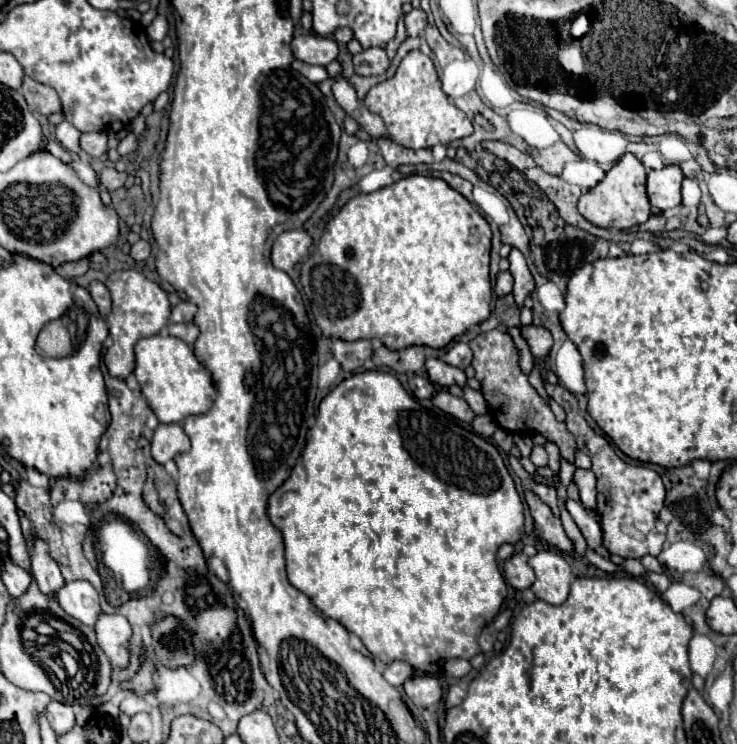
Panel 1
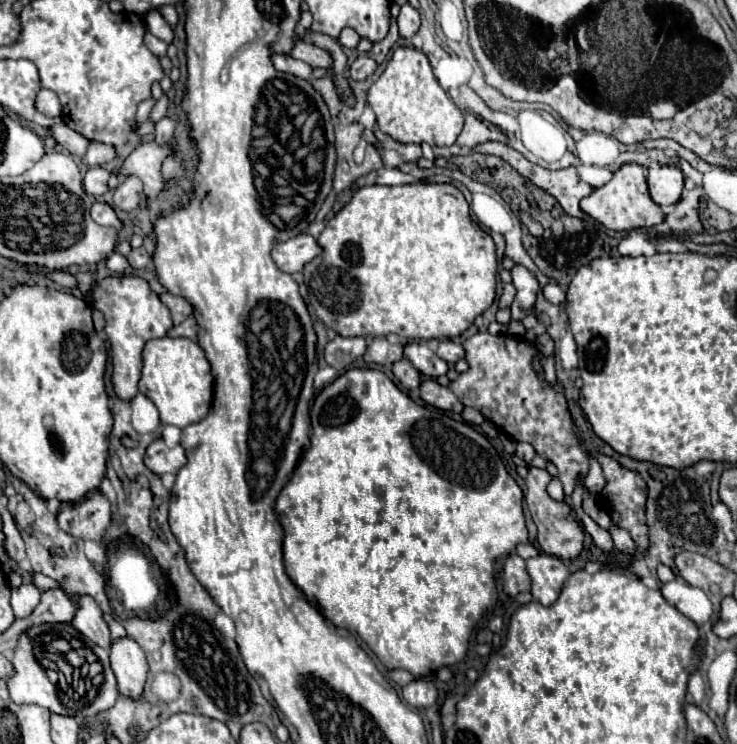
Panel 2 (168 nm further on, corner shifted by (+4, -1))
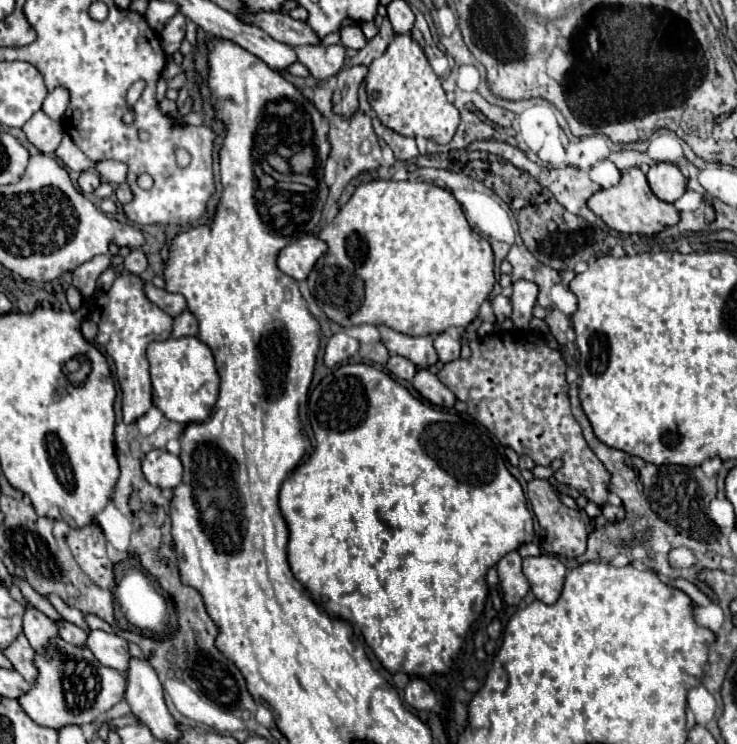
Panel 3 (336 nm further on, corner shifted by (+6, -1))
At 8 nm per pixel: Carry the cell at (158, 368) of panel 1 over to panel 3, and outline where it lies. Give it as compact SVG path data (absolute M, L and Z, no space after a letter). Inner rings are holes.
M169 337L165 341L153 341L147 349L147 359L151 365L151 381L153 381L153 403L157 409L163 411L163 415L177 423L201 423L211 415L211 409L217 403L219 397L219 375L215 369L215 359L211 349L199 341L197 337Z

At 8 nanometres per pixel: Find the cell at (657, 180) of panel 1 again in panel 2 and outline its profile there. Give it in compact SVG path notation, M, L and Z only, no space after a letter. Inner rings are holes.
M655 165L647 173L649 183L649 195L651 199L661 205L673 205L681 197L683 189L683 173L673 165Z

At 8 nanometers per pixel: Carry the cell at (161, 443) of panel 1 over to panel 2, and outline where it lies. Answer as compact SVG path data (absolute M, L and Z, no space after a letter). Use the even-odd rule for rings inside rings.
M155 439L145 453L145 465L157 475L177 473L185 465L185 461L185 449L181 445L167 447L163 439Z

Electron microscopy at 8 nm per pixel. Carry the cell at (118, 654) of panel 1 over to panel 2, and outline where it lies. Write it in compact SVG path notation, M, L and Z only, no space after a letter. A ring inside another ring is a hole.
M129 637L113 639L109 653L111 653L111 669L117 677L119 691L127 697L137 699L143 691L149 671L145 653L137 645L137 641Z

